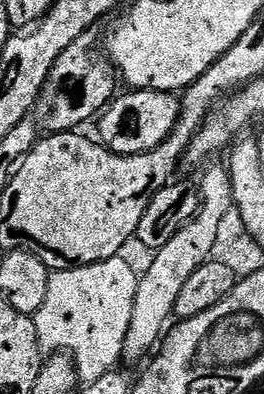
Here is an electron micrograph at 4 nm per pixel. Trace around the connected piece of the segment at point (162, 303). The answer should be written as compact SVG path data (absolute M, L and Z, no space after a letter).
M226 168L208 169L202 172L204 175L201 181L199 180L200 207L194 220L183 226L165 246L158 248L145 273L140 274L133 314L122 345L122 360L125 363L141 360L160 344L168 326L167 321L169 319L170 322L174 314L175 303L182 286L189 281L189 277L197 268L210 260L220 222L225 213L234 206L232 183L229 181Z

